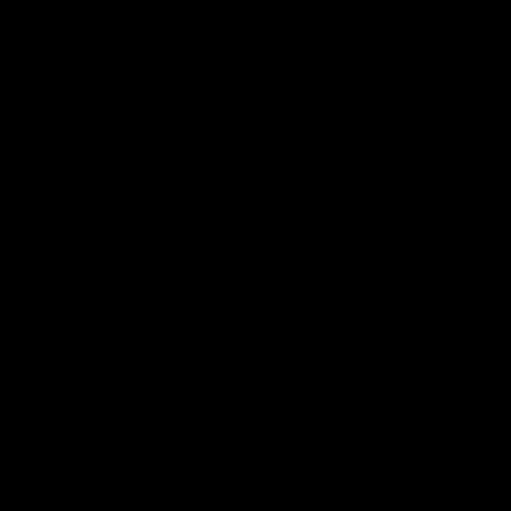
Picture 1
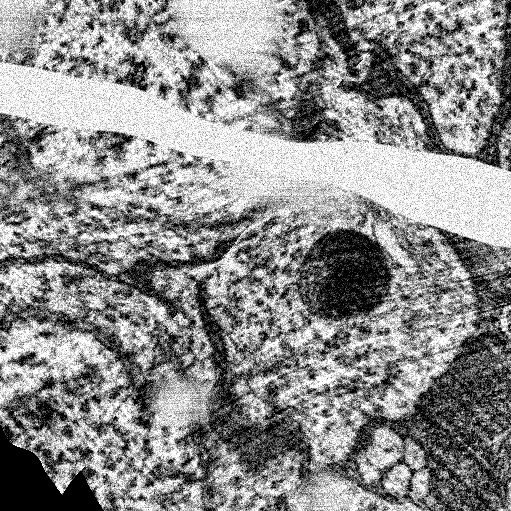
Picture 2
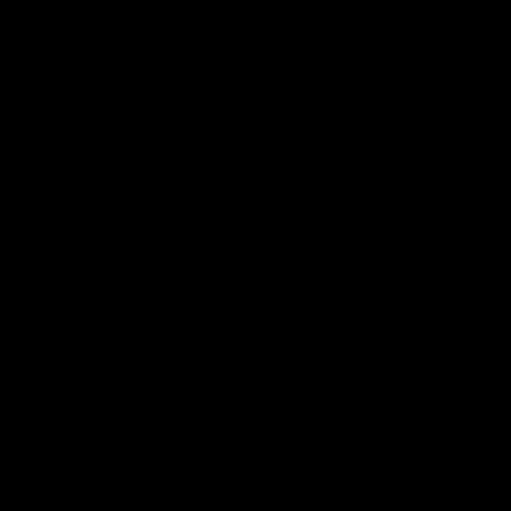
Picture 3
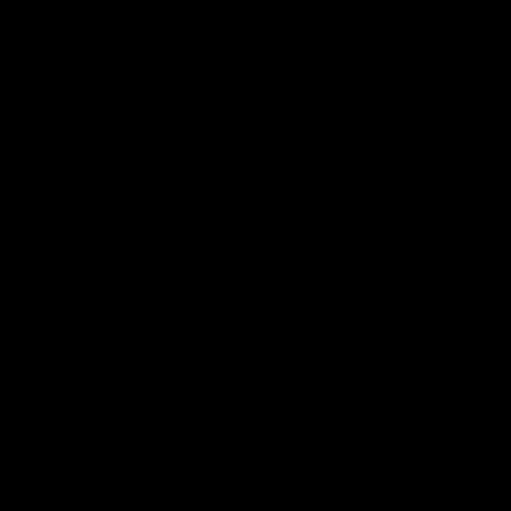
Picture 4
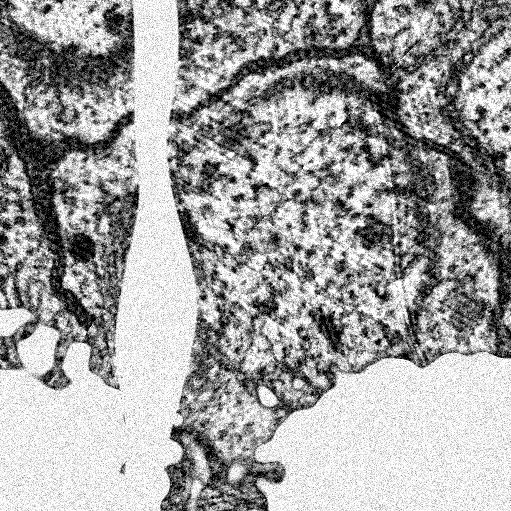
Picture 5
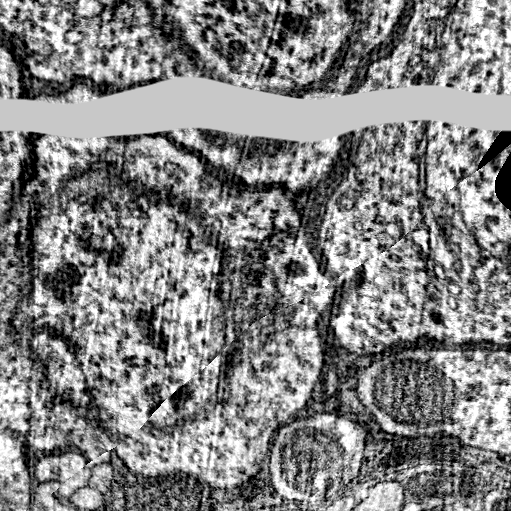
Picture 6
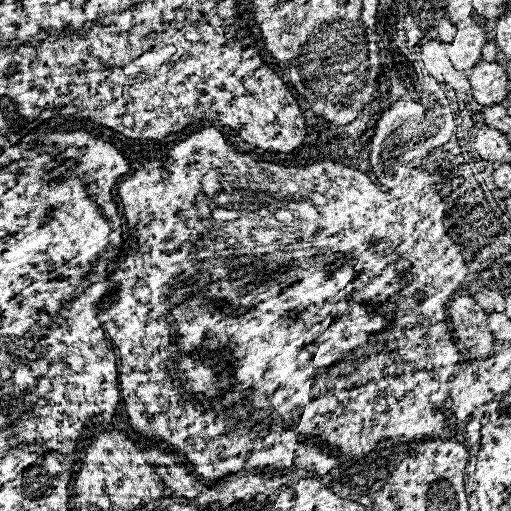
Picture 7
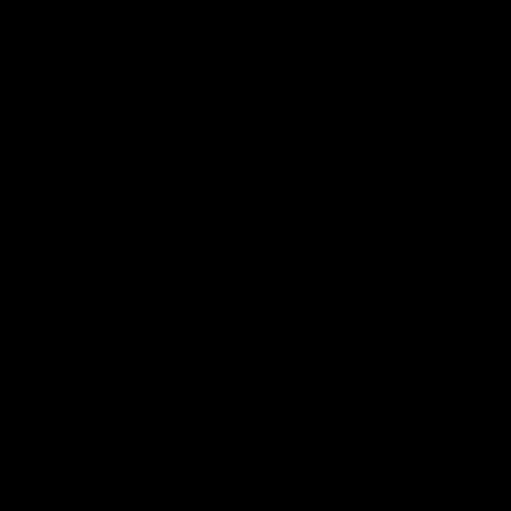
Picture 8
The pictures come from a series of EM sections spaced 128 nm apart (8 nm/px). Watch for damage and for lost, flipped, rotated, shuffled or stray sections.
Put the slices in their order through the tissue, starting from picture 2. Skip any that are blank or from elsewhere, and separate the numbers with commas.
2, 7, 6, 5

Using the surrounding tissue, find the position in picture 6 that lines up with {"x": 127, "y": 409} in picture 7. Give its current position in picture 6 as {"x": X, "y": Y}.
{"x": 68, "y": 143}

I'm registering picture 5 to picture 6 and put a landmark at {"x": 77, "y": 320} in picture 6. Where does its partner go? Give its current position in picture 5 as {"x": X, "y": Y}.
{"x": 346, "y": 272}

